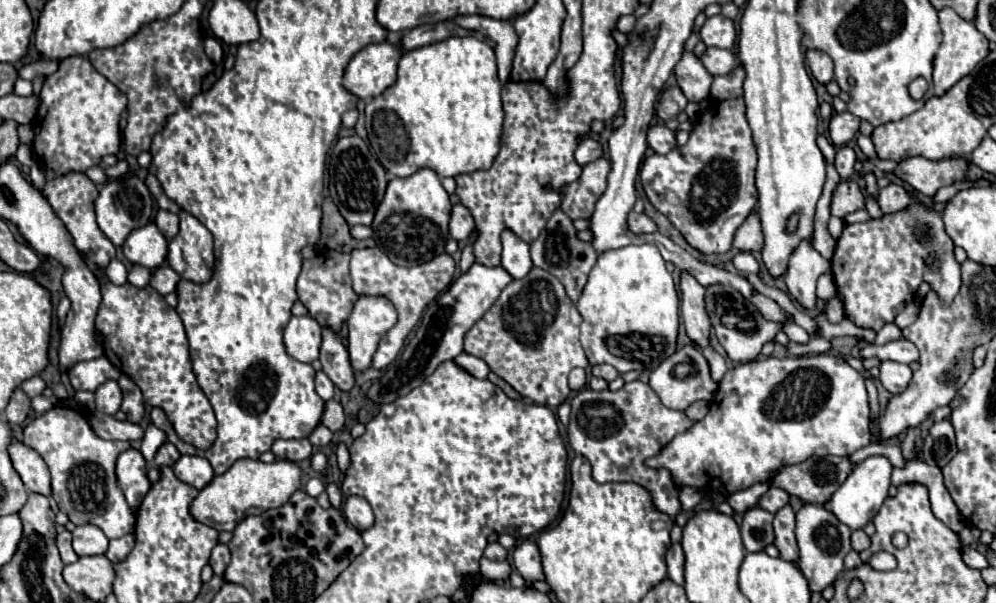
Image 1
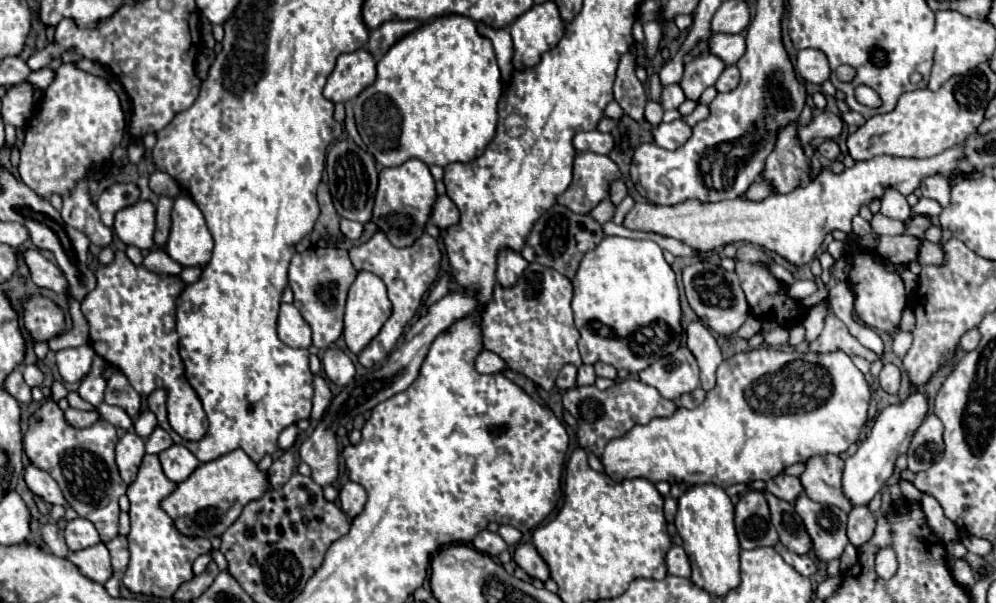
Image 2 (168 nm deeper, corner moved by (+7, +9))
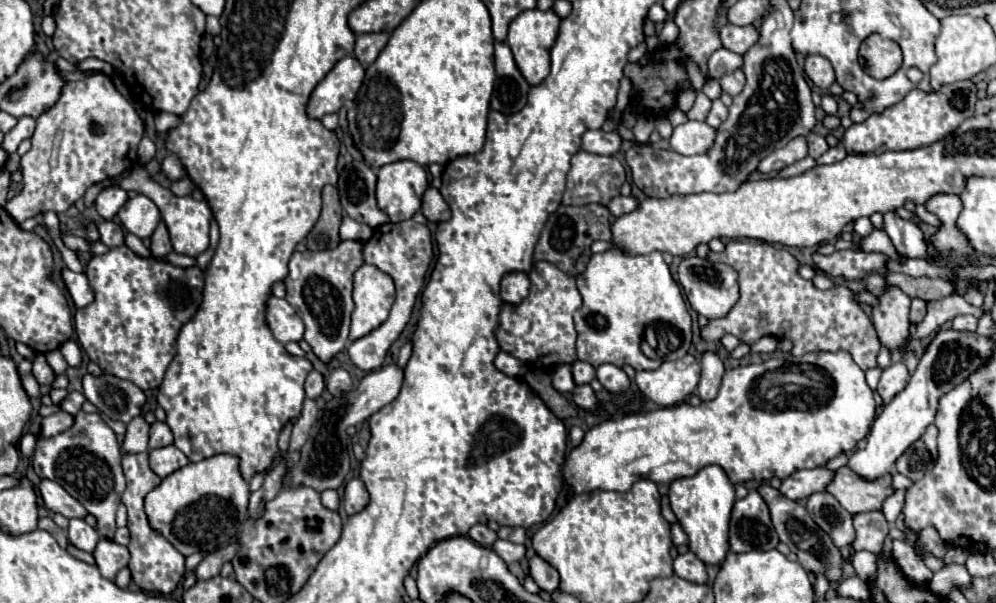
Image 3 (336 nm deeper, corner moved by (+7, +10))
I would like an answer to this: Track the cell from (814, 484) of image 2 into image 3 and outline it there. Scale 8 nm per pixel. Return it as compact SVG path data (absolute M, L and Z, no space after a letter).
M840 467L826 485L826 491L852 515L880 509L882 501L892 493L890 475L880 477L880 481L864 481L850 467Z

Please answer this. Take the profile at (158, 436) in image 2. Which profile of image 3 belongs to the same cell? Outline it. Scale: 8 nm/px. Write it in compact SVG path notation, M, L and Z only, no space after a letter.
M156 421L152 427L150 427L150 443L148 443L148 449L158 449L158 447L166 447L172 443L172 431L166 423L160 423Z

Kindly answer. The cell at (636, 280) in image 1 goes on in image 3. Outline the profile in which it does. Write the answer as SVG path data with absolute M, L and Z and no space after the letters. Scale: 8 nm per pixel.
M612 245L604 253L594 253L584 269L576 277L578 291L582 295L582 307L578 317L574 317L578 343L576 353L580 361L600 367L602 363L612 363L616 367L630 365L638 369L658 369L664 361L682 359L688 353L692 341L692 319L682 299L680 287L672 279L668 265L662 259L660 251L650 255L628 255L620 247Z

